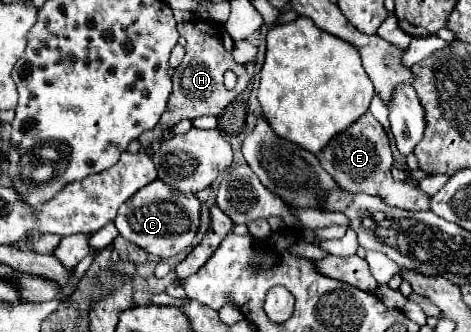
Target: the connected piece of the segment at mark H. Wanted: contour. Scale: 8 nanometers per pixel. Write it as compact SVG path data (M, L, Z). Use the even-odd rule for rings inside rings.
M189 20L183 24L177 24L179 34L185 38L185 58L183 62L175 68L173 74L173 94L167 102L167 110L161 116L157 128L153 132L141 134L137 140L143 148L149 148L151 142L161 140L163 130L173 128L179 120L195 120L197 116L219 116L223 108L237 96L241 94L247 84L249 84L249 74L245 64L239 64L233 60L233 40L223 28L223 24L217 22L207 22L207 20ZM225 70L233 70L237 74L237 86L235 90L225 90L223 86L223 74Z

